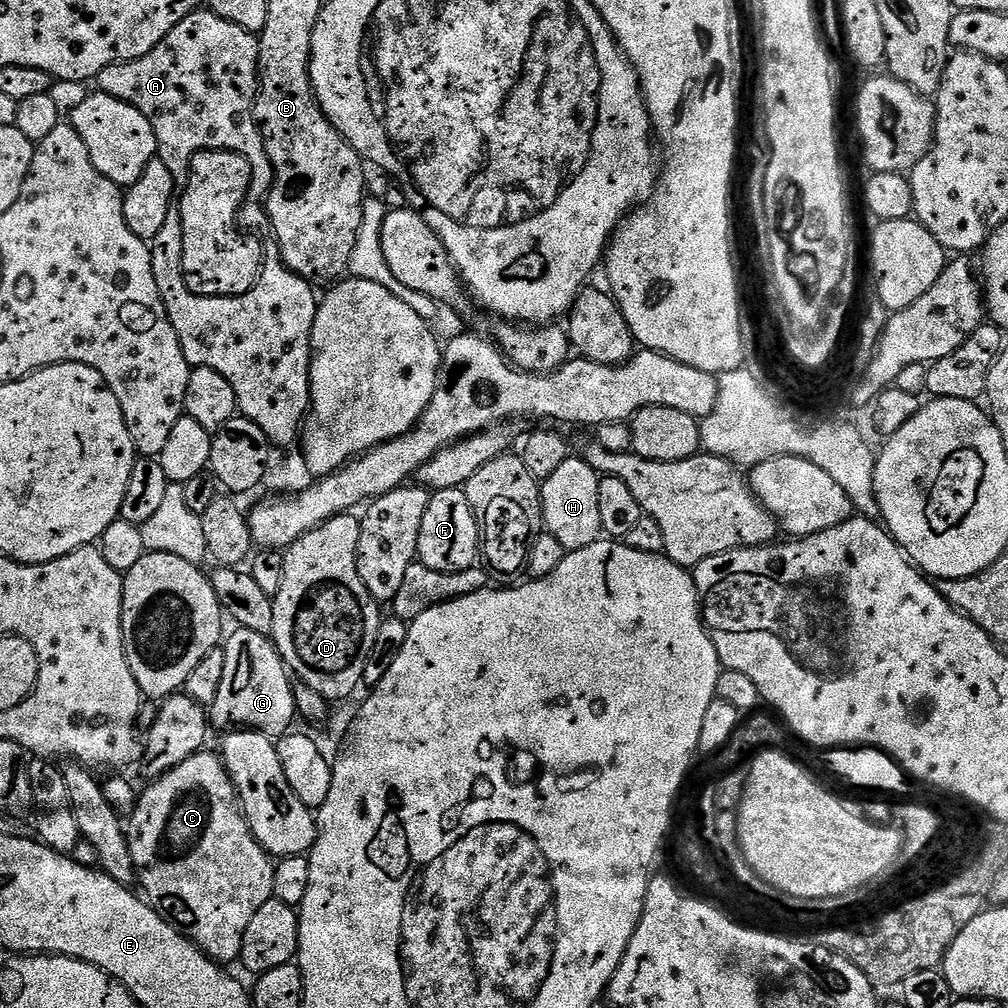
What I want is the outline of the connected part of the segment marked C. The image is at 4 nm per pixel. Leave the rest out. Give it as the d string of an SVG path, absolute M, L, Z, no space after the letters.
M201 750L194 753L190 758L186 758L186 762L174 766L174 770L170 770L165 776L155 777L149 783L152 785L145 792L143 790L139 793L136 809L126 824L128 849L130 850L130 856L134 858L139 887L142 886L148 891L146 899L156 909L156 913L163 916L168 923L173 924L186 939L193 940L217 964L232 966L228 964L233 963L235 965L239 961L242 938L246 938L246 926L250 926L254 914L258 914L258 910L262 910L262 906L266 906L266 902L273 899L272 891L274 890L276 864L273 857L269 856L267 850L254 838L254 834L248 825L248 819L244 817L244 810L241 808L236 795L236 785L232 783L230 774L224 768L223 759L215 751L212 751L213 753L208 751Z

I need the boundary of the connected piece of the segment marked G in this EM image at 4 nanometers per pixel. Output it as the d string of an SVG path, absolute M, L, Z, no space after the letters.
M239 627L233 636L227 637L223 645L226 658L226 671L222 673L222 687L218 690L218 698L210 705L210 720L223 730L251 730L263 736L279 738L293 727L298 720L296 711L294 680L290 669L280 657L280 651L268 636L255 633L254 630Z

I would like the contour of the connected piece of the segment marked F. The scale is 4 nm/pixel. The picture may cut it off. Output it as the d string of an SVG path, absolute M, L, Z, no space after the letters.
M451 488L432 492L430 506L426 506L426 514L422 517L422 530L418 530L416 554L419 563L439 572L461 572L473 567L481 552L480 523L470 506L467 491Z

